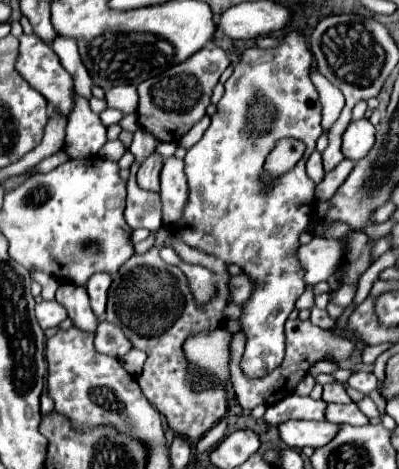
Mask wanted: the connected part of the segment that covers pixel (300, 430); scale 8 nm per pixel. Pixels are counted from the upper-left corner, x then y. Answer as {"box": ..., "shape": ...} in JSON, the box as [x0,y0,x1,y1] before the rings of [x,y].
{"box":[277,420,339,450],"shape":[[[287,420],[277,426],[281,440],[289,448],[301,450],[303,446],[319,448],[327,444],[339,430],[337,424],[331,424],[327,420],[321,422],[307,422],[307,420]]]}

